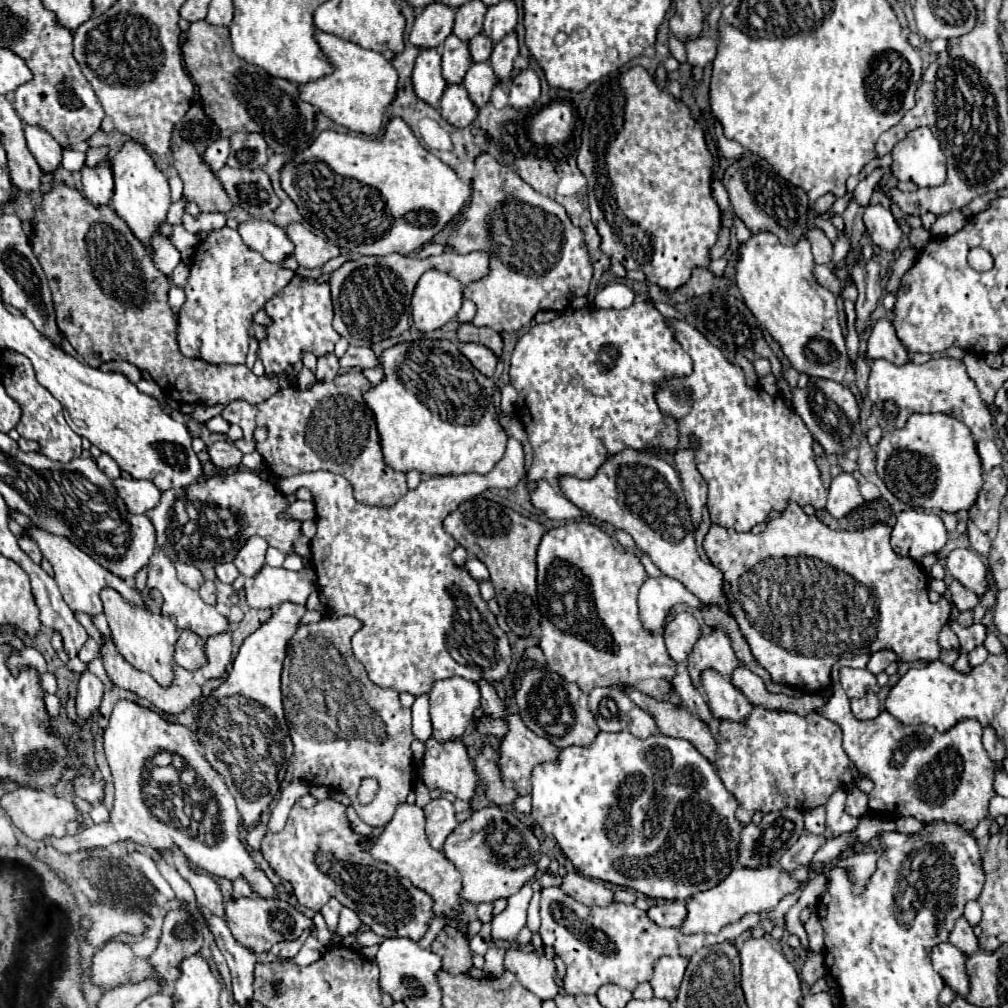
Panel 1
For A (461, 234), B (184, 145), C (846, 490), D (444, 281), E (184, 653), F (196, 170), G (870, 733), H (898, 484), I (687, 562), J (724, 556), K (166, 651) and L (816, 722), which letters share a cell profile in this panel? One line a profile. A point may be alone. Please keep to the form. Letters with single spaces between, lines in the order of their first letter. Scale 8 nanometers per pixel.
A
B F
C
D
E
G
H
I
J
K
L

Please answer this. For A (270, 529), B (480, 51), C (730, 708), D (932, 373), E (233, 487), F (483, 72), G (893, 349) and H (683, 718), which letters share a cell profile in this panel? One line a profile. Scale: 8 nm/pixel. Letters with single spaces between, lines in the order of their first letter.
A E
B
C
D
F
G
H

